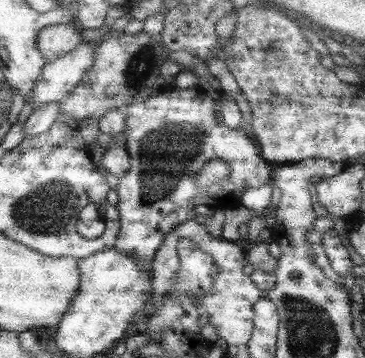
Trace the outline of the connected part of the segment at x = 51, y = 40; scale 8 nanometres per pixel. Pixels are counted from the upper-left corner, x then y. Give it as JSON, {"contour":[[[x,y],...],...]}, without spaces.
{"contour":[[[74,22],[44,28],[39,37],[39,50],[47,62],[55,62],[57,58],[69,55],[69,52],[79,48],[84,43],[82,29]]]}

